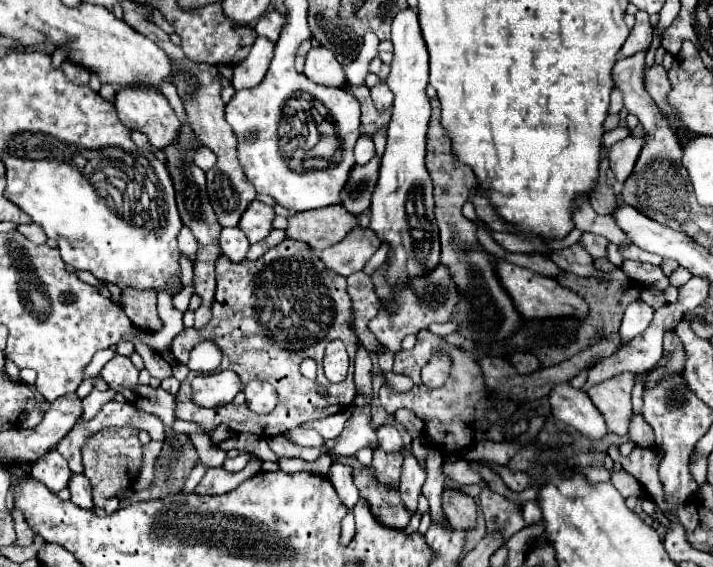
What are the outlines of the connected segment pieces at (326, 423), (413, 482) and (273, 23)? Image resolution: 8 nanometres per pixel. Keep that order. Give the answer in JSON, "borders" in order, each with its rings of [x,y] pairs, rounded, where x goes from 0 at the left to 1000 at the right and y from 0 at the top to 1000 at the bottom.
{"borders":[[[[489,723],[487,727],[475,727],[470,734],[459,734],[459,737],[450,737],[450,741],[439,741],[439,744],[431,744],[425,748],[422,755],[442,755],[447,758],[447,765],[461,776],[461,772],[473,772],[481,758],[481,748],[484,748],[484,737],[489,737]]],[[[579,801],[565,804],[565,822],[562,822],[562,850],[560,850],[560,868],[565,875],[565,889],[582,903],[585,899],[585,875],[590,868],[590,857],[596,850],[596,832],[588,825],[585,808]]],[[[383,18],[383,21],[374,21],[372,28],[363,32],[363,39],[358,42],[358,53],[360,53],[363,63],[383,74],[383,71],[391,67],[391,56],[394,56],[397,42],[400,42],[400,28]]]]}

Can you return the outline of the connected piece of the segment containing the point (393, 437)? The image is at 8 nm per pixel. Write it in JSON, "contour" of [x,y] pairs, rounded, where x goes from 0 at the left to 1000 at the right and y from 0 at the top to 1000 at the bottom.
{"contour":[[[534,748],[529,755],[529,772],[532,772],[532,787],[540,797],[560,797],[568,787],[562,769],[560,769],[560,758],[548,748]]]}

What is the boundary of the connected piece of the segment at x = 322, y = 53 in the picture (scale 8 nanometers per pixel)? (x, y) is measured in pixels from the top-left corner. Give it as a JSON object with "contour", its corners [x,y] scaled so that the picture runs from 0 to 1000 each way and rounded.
{"contour":[[[436,85],[428,106],[428,131],[442,148],[453,152],[481,152],[487,145],[481,116],[473,109],[467,92],[459,85]]]}

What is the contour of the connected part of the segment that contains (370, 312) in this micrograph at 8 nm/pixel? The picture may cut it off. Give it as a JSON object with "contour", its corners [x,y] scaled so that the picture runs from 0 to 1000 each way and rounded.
{"contour":[[[498,480],[495,487],[487,490],[487,511],[495,529],[495,547],[498,547],[498,589],[506,600],[506,607],[518,621],[529,621],[534,607],[529,596],[515,582],[515,568],[529,554],[529,519],[523,511],[523,501],[512,480]]]}

